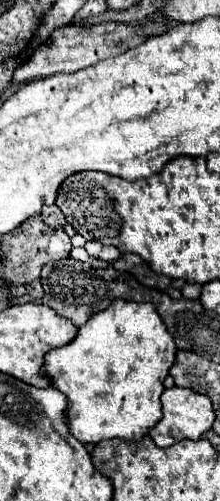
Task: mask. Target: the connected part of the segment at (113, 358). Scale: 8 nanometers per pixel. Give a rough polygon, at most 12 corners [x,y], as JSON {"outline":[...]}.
{"outline":[[116,299],[44,357],[80,443],[160,421],[176,345]]}

